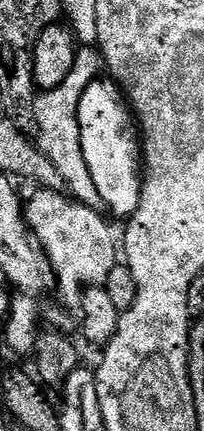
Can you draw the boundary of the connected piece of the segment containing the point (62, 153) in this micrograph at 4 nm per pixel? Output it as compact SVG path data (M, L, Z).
M80 48L75 54L73 71L69 71L69 79L65 79L65 83L61 83L61 87L40 92L35 99L35 128L39 150L49 158L53 167L57 167L57 171L61 171L64 184L73 194L74 200L89 206L90 209L98 210L104 208L104 203L93 181L93 175L89 173L89 163L85 161L85 151L81 149L79 104L81 97L85 95L85 91L90 85L100 80L104 69L103 55L98 48Z

